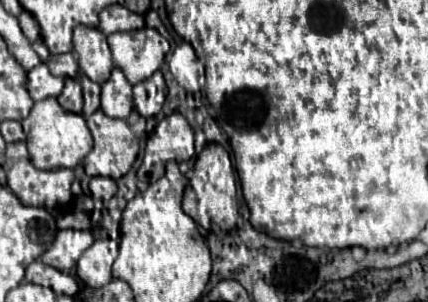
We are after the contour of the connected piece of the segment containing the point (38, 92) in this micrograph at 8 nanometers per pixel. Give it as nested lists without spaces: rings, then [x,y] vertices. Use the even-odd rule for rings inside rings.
[[[38,63],[34,69],[28,71],[28,93],[34,101],[46,97],[58,97],[62,87],[64,87],[64,79],[52,75],[46,63]]]

